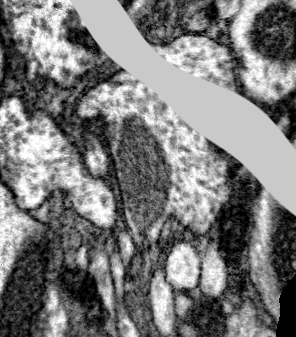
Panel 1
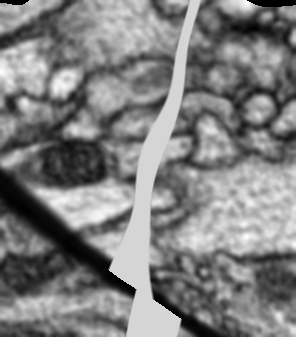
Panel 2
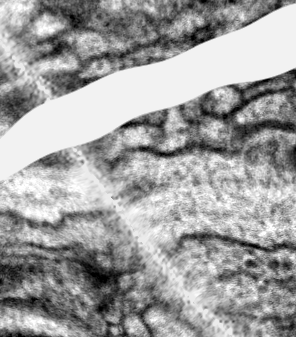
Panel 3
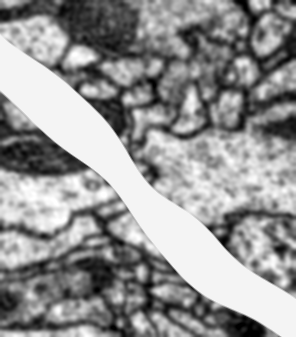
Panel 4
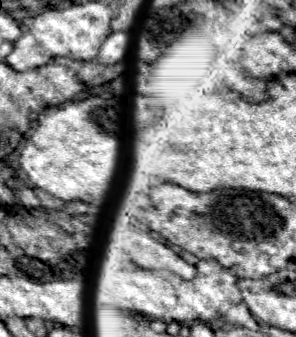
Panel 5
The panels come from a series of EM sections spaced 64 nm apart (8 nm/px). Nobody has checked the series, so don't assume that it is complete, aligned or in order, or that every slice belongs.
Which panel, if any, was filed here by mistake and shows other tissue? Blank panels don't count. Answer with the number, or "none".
1

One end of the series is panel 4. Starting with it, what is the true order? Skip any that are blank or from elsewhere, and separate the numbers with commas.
4, 3, 2, 5

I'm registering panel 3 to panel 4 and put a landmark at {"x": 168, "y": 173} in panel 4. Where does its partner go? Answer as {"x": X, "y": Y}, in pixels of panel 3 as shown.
{"x": 136, "y": 195}

